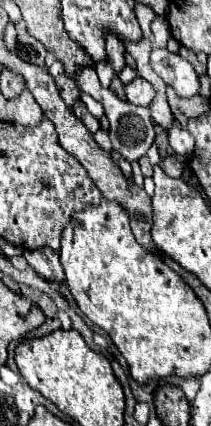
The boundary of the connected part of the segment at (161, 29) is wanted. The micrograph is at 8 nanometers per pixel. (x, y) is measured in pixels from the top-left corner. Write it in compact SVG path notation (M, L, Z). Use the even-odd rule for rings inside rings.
M155 17L151 21L151 31L153 31L153 41L157 47L165 47L167 45L167 39L171 35L169 31L169 25L167 25L167 19L165 17Z

